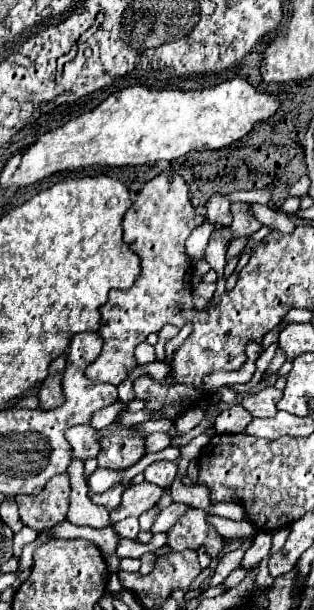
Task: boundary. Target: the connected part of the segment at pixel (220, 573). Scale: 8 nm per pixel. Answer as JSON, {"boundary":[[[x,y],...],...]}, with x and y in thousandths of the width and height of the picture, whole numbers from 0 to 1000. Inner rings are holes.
{"boundary":[[[806,880],[787,884],[771,897],[758,898],[748,903],[736,903],[713,911],[701,913],[704,918],[694,920],[691,930],[682,936],[682,941],[669,948],[666,961],[682,962],[713,954],[726,943],[755,933],[777,913],[787,900],[803,893]]]}

